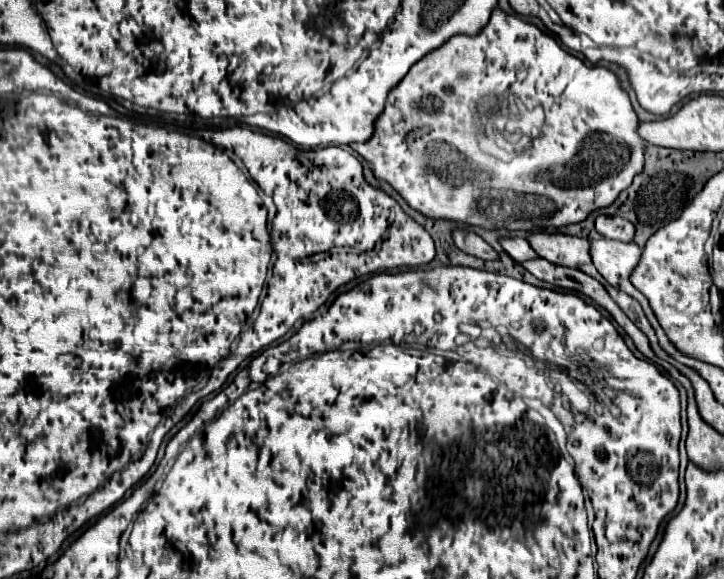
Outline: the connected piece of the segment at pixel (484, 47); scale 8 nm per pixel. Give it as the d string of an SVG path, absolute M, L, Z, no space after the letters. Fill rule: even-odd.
M496 8L482 34L474 38L450 38L442 50L436 50L422 58L422 62L414 64L408 76L390 92L386 110L376 122L374 136L364 144L350 144L350 148L368 160L376 178L390 182L414 210L428 218L448 218L462 224L482 226L486 230L542 230L546 226L560 228L582 222L592 210L612 204L616 196L630 186L634 174L642 172L646 148L646 142L634 134L636 128L638 118L632 110L630 98L610 70L602 66L586 66L540 28ZM456 90L460 98L458 104L454 102ZM488 92L500 96L500 125L485 125L477 112L476 100ZM518 100L528 110L536 106L544 110L546 120L537 138L507 131L506 121L510 113L520 117ZM487 129L494 130L495 136L485 136L483 133ZM512 145L516 148L506 154ZM450 170L470 170L466 176L468 180L448 180L444 174L450 174ZM484 190L498 196L482 198L480 194Z

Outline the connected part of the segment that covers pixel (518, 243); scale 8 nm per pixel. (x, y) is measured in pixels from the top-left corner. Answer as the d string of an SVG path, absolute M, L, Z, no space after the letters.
M500 238L500 246L514 258L514 260L526 260L526 258L536 258L534 250L528 246L524 238Z

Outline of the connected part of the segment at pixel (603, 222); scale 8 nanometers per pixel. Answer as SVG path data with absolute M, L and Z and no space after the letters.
M600 214L594 220L596 230L604 236L604 238L614 238L614 240L622 240L622 242L630 242L634 236L634 224L620 218L620 216L606 216Z

